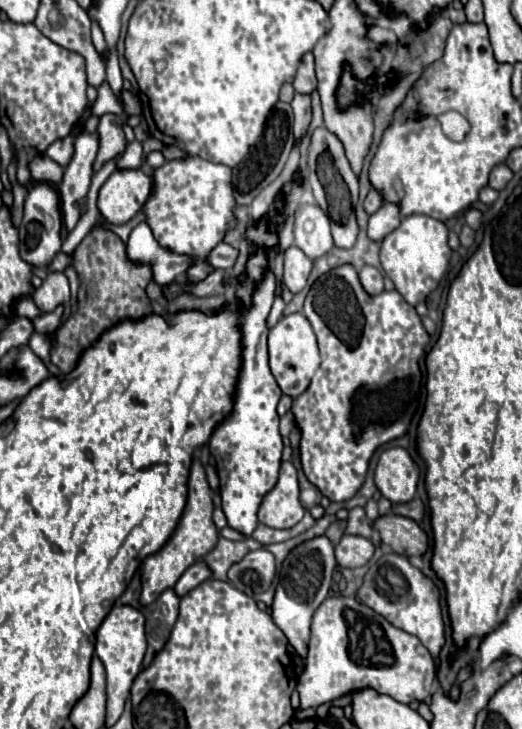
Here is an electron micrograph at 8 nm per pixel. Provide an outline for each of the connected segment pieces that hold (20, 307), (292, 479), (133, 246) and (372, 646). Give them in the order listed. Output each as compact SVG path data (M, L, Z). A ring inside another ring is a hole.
M20 298L14 306L14 314L16 316L26 316L26 318L34 318L40 316L40 310L36 308L36 304L32 302L32 298Z
M282 462L278 484L264 496L258 510L258 520L270 528L292 528L302 520L302 516L304 506L300 502L296 468L292 462Z
M140 222L128 242L128 258L134 262L150 264L152 266L152 278L162 286L170 284L178 278L178 274L184 274L186 268L190 268L190 256L178 256L174 252L164 250L152 236L146 222Z
M330 596L326 598L312 618L312 634L308 644L308 658L306 658L306 670L298 678L298 692L300 692L300 708L316 708L324 702L330 702L334 698L340 698L342 694L356 692L362 688L374 688L380 694L392 696L394 700L402 704L410 704L412 700L426 700L432 694L434 684L434 658L430 652L422 646L422 642L392 626L388 620L384 620L380 614L376 614L372 608L364 606L356 598L348 596Z

